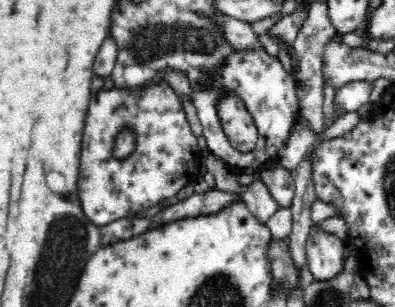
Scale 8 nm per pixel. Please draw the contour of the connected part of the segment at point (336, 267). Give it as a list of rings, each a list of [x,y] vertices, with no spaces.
[[[312,226],[306,243],[306,259],[315,280],[327,280],[335,276],[342,267],[344,241],[334,233]]]

